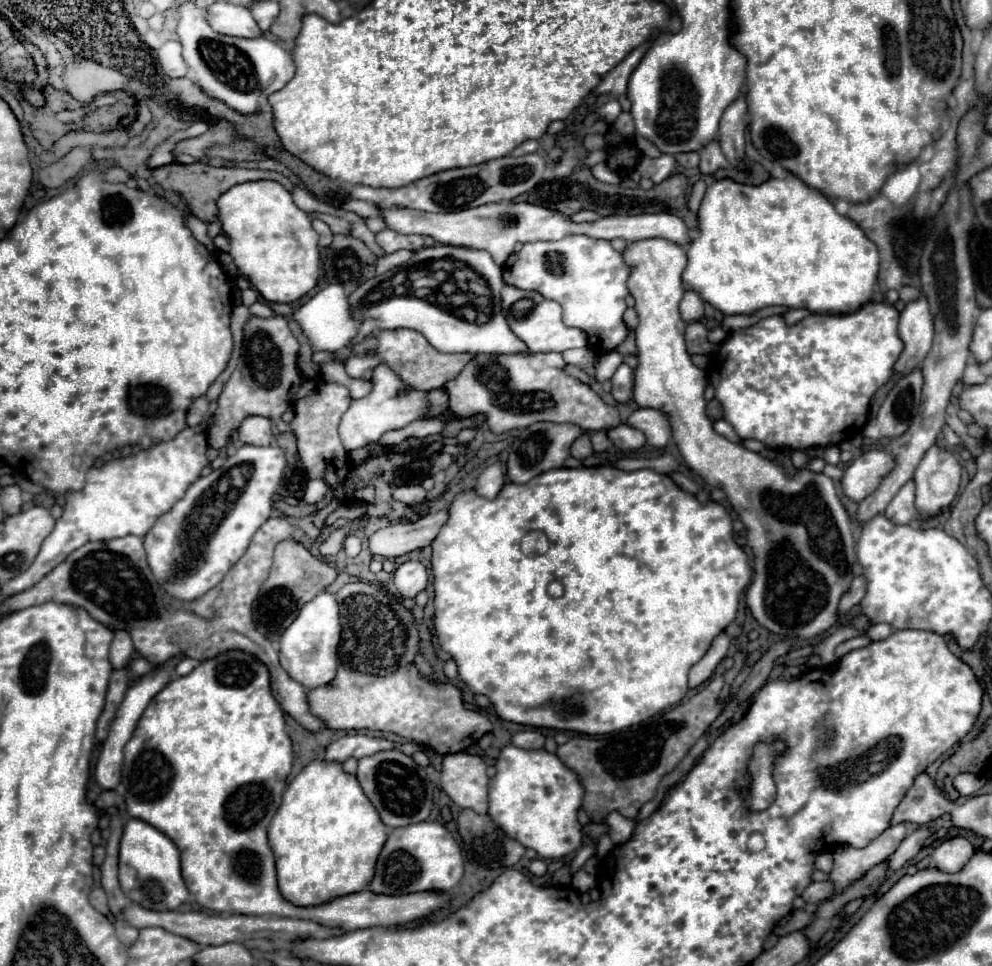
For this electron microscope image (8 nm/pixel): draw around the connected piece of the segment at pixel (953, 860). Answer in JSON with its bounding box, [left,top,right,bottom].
[933,836,975,872]

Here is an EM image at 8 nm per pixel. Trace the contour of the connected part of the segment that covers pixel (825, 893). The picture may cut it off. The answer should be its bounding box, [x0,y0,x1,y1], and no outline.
[801,882,833,904]

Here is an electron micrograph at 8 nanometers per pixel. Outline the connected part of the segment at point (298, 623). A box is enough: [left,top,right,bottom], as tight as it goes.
[281,592,341,688]

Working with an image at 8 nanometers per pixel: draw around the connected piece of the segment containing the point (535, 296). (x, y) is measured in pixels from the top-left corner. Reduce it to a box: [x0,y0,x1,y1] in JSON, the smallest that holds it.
[503,286,587,352]

